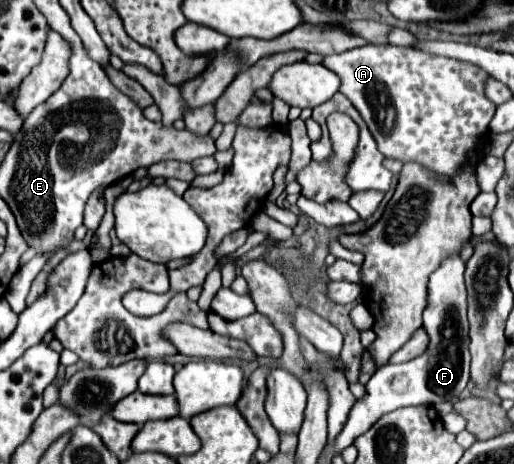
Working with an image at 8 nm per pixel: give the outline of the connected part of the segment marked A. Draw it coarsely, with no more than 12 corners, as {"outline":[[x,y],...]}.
{"outline":[[326,55],[386,157],[452,177],[496,105],[476,65]]}

